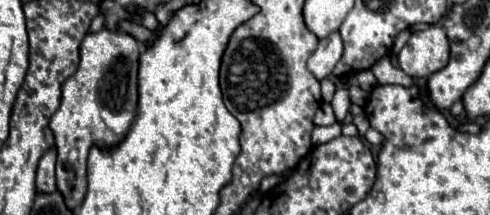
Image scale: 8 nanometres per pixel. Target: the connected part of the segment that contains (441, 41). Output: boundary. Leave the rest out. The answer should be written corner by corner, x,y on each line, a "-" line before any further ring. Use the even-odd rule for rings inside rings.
439,24
415,30
399,52
401,70
411,78
427,78
449,62
447,34

